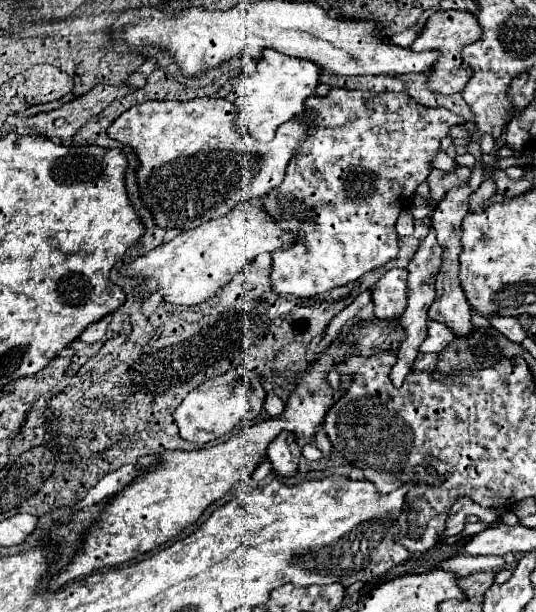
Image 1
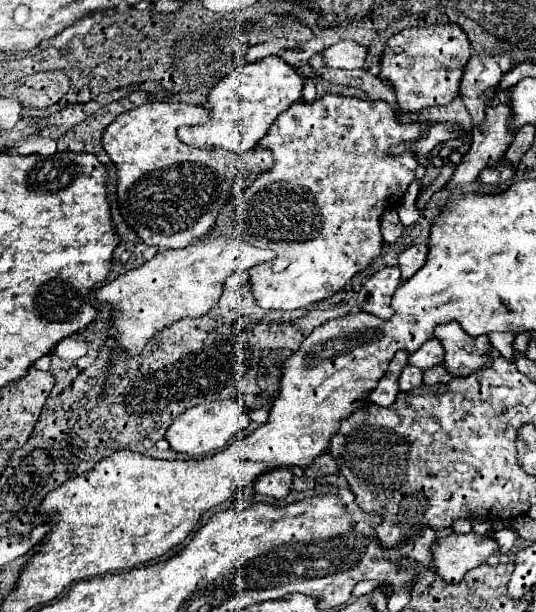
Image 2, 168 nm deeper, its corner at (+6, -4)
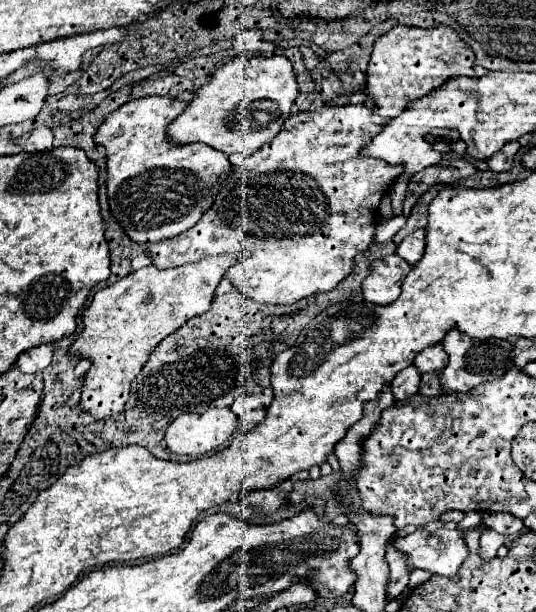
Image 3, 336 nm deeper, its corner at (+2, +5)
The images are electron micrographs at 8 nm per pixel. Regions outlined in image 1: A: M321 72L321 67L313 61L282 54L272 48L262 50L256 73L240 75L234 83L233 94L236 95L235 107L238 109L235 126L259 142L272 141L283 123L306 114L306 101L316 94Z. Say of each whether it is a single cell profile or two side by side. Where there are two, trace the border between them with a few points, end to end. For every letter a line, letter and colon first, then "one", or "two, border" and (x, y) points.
A: one

